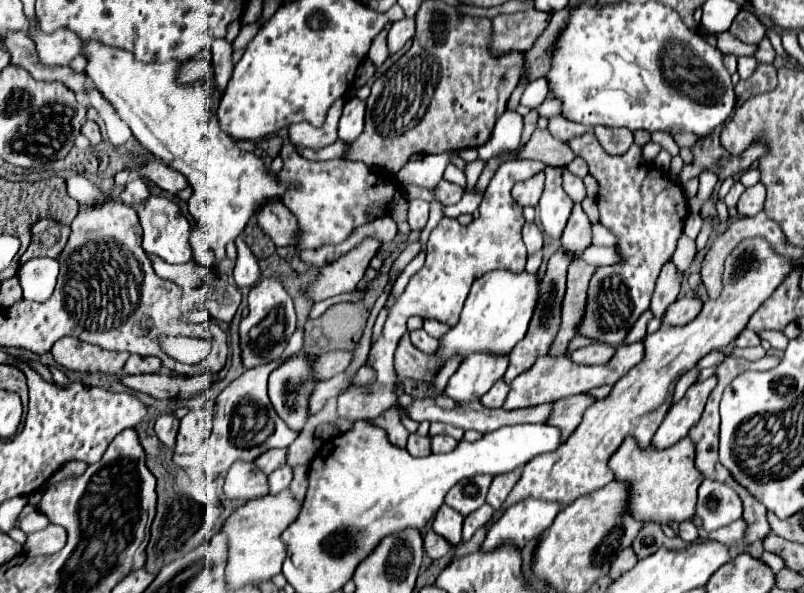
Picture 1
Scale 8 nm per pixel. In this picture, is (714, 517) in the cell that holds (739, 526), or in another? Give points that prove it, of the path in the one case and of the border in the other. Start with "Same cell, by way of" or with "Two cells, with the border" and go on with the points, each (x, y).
Two cells, with the border (696, 516), (702, 519), (702, 526), (708, 532), (726, 527), (742, 518)

